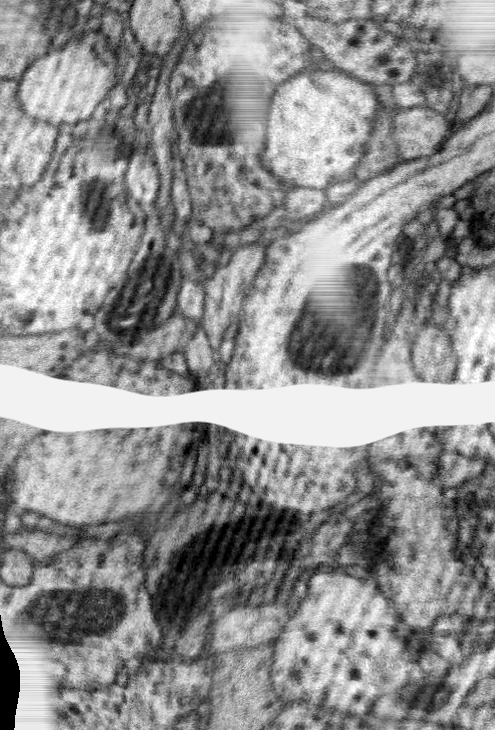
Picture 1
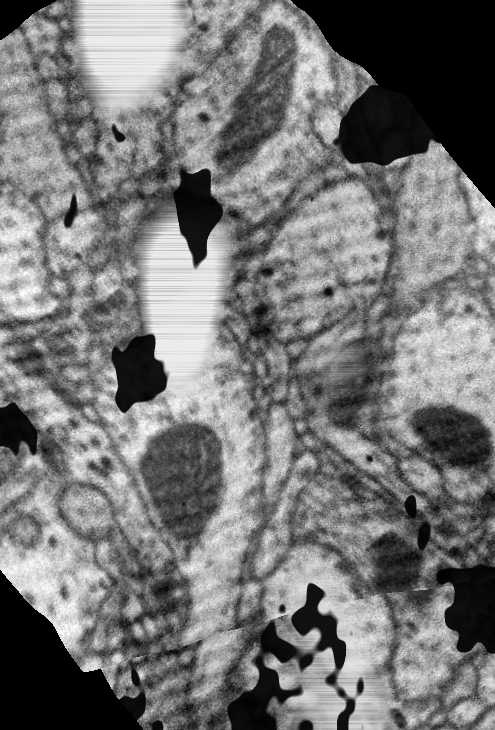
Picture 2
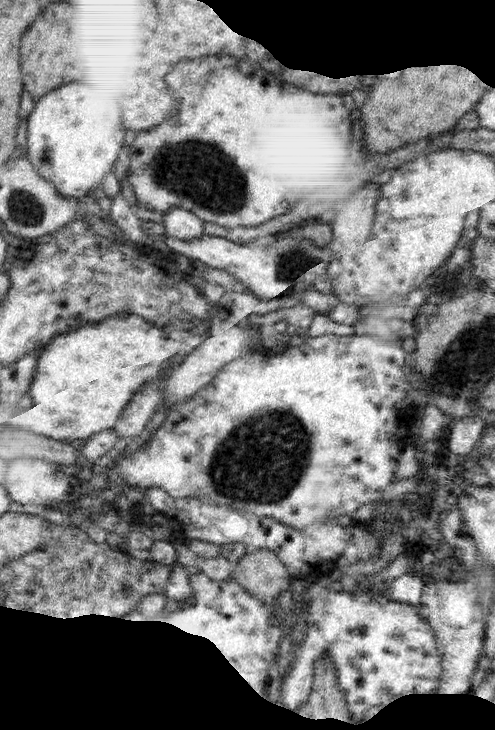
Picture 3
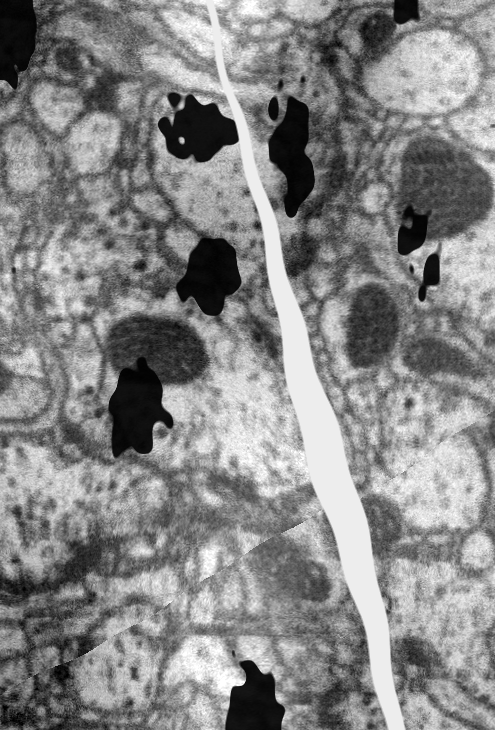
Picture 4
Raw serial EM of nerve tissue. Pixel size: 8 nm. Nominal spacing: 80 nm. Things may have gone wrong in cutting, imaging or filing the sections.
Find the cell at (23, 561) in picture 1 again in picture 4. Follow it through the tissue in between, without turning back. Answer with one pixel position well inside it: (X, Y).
(478, 555)

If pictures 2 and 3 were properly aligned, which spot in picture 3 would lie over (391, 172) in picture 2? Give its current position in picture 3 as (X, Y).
(479, 123)

